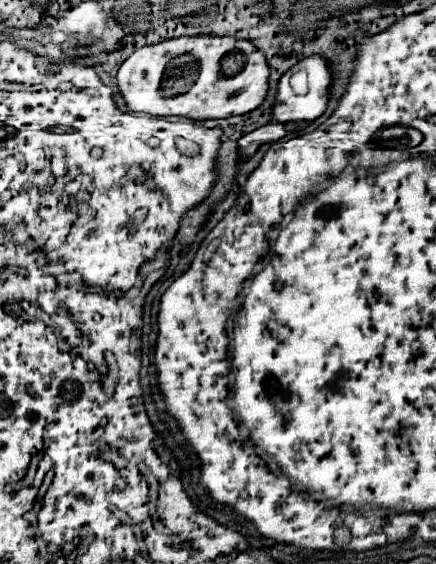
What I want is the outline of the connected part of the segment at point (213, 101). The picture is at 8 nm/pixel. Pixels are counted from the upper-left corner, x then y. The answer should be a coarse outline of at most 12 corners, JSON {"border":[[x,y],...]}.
{"border":[[209,34],[135,50],[117,86],[131,112],[247,114],[265,54]]}

